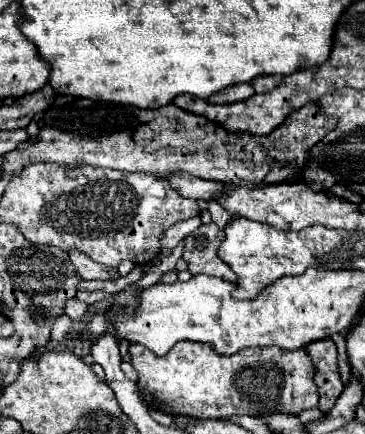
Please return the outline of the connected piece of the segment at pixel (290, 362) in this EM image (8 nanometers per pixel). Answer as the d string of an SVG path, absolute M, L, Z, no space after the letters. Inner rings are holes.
M179 342L175 344L169 354L155 356L149 348L139 344L129 346L129 354L133 358L133 366L139 372L139 392L149 408L161 410L173 416L199 416L199 418L229 418L239 414L251 416L265 416L267 412L303 412L317 406L317 386L315 386L315 364L311 362L309 354L299 350L283 350L283 348L247 348L233 356L225 356L215 352L209 344L199 342ZM261 362L261 374L251 374L257 364Z

